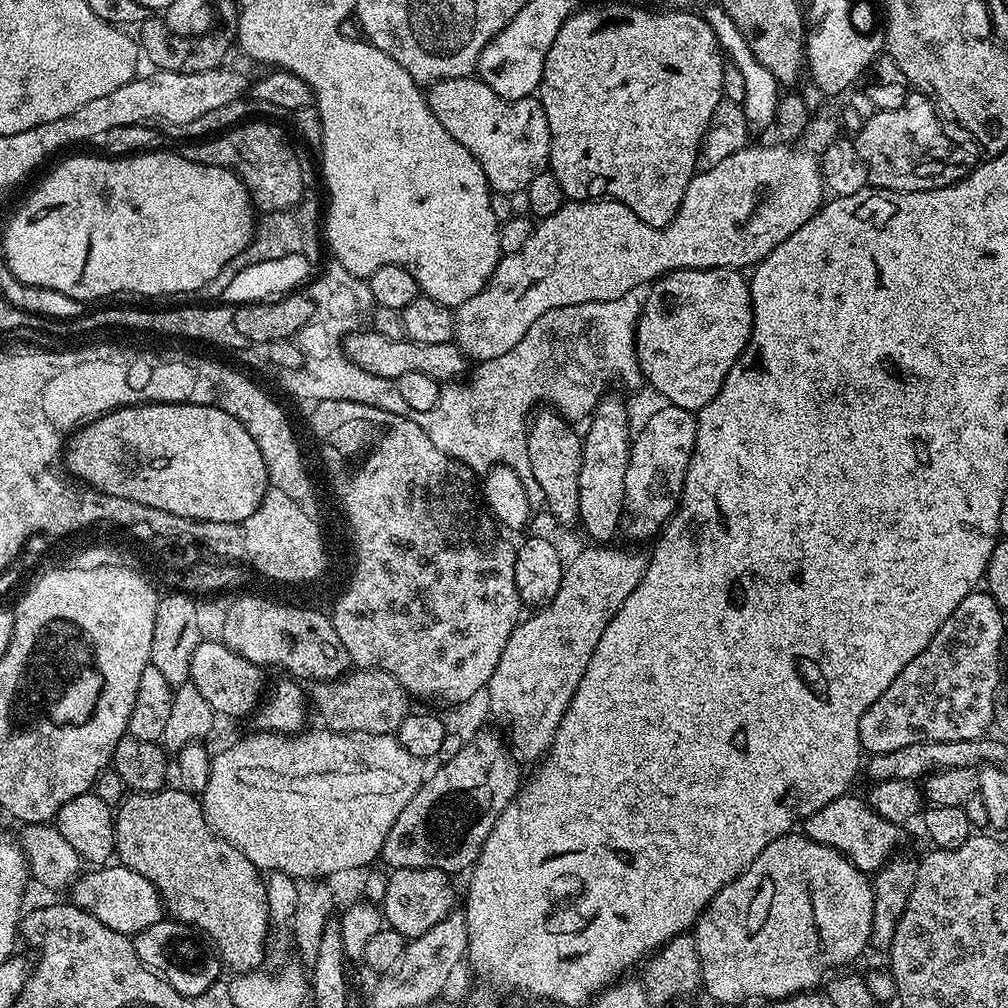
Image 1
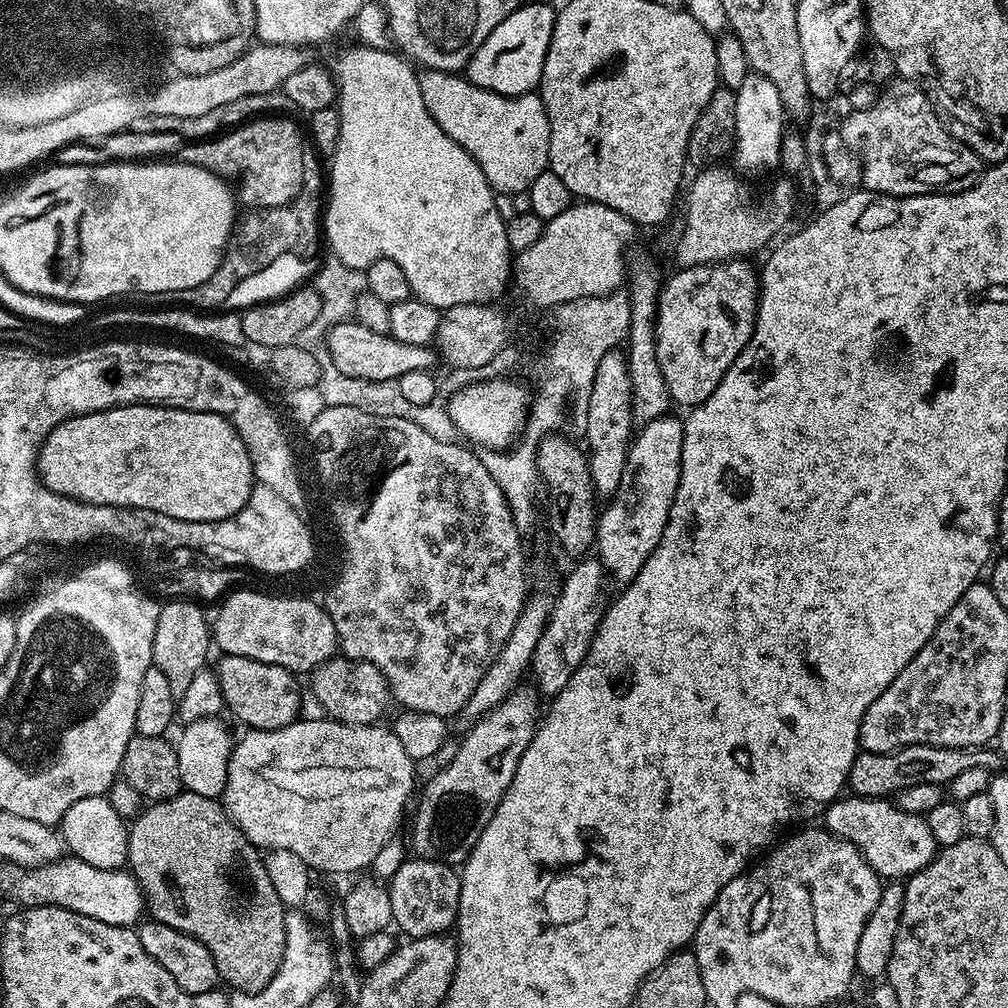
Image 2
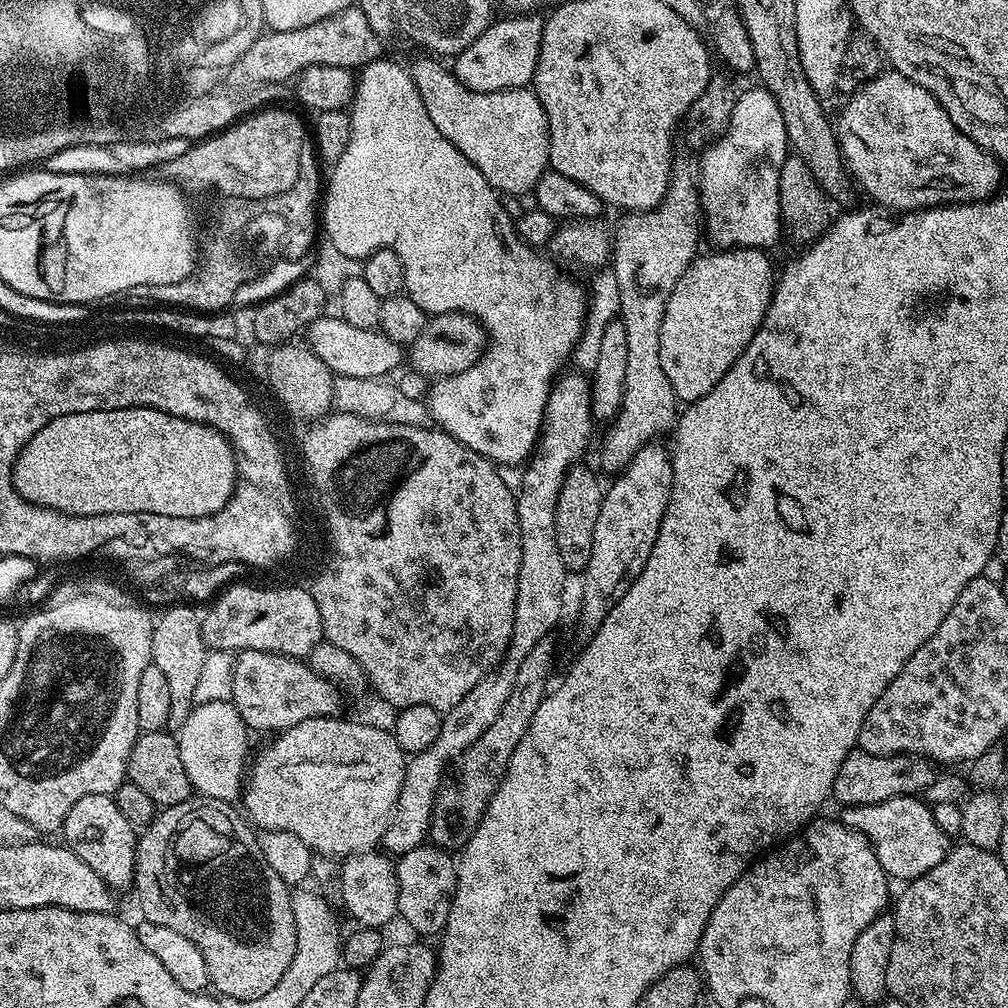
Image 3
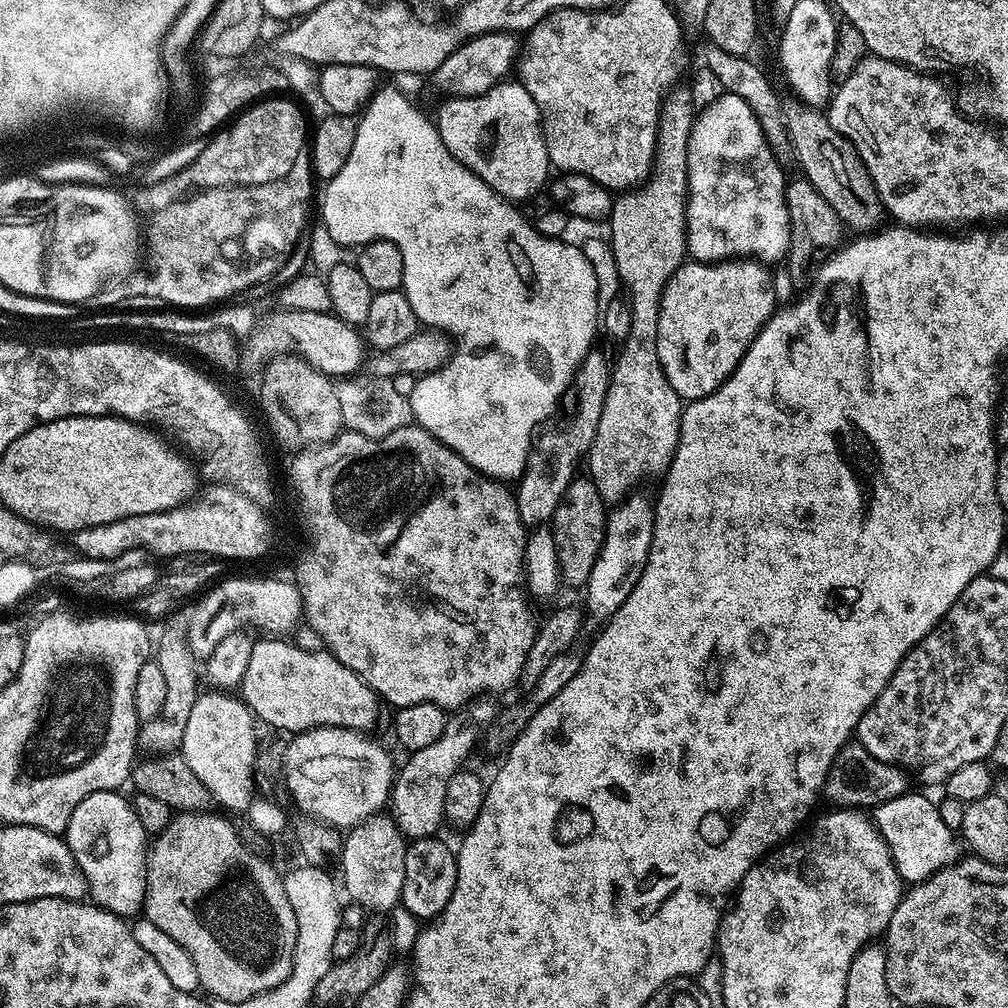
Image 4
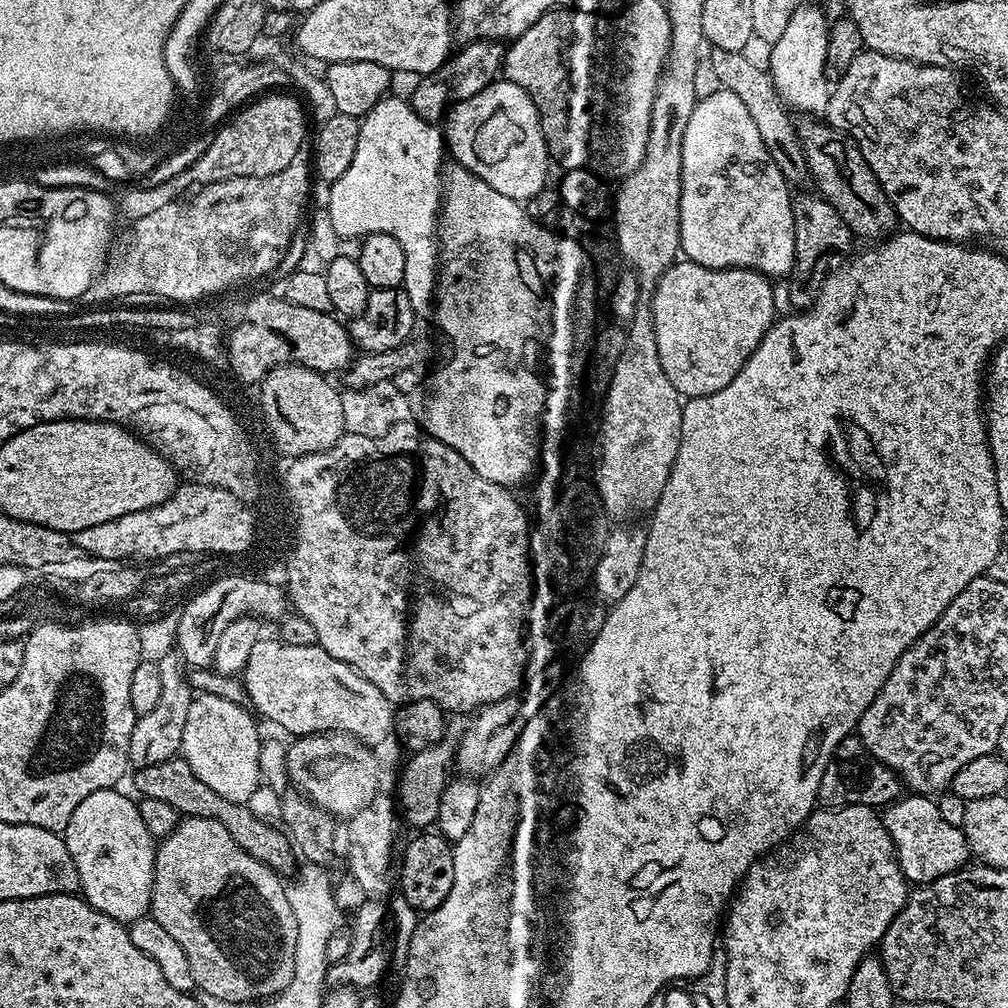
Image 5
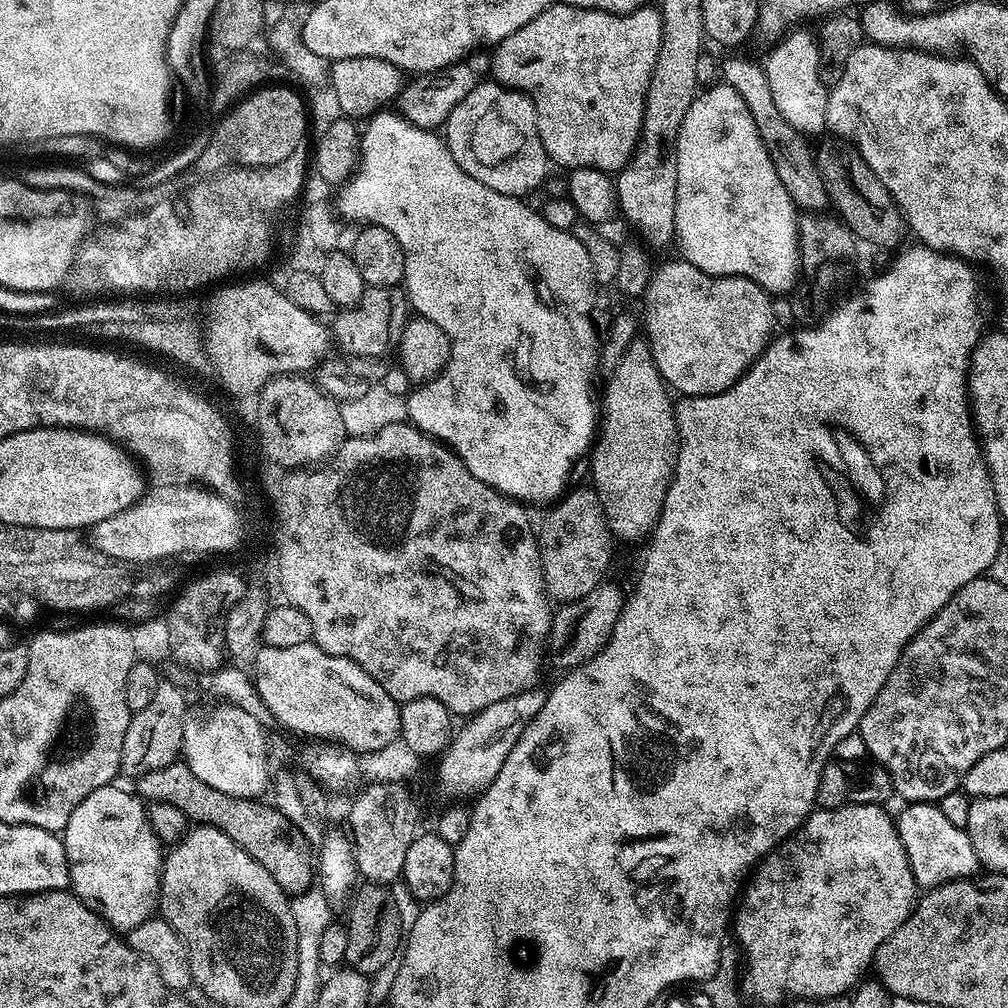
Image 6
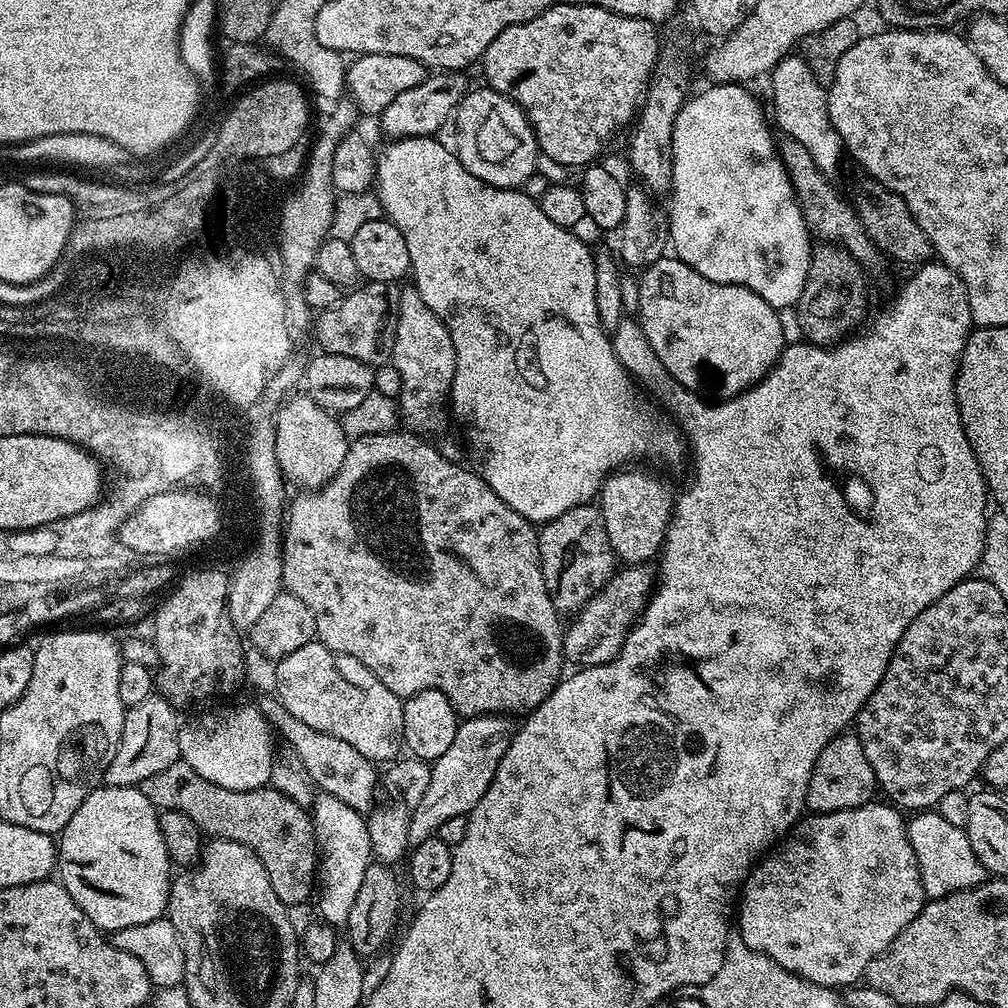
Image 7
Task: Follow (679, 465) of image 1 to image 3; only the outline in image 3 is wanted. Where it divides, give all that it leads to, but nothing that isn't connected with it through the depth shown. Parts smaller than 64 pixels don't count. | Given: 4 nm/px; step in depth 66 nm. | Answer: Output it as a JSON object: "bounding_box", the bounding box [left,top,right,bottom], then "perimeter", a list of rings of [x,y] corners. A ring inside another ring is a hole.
{"bounding_box":[572,442,673,652],"perimeter":[[[653,442],[643,447],[642,450],[635,455],[631,463],[629,463],[627,467],[619,473],[619,476],[616,478],[618,480],[611,487],[608,486],[605,491],[602,508],[599,511],[598,518],[595,520],[594,542],[591,546],[590,562],[587,563],[587,566],[584,568],[582,574],[582,579],[584,579],[582,582],[582,604],[580,606],[578,622],[576,624],[574,640],[572,642],[575,647],[575,651],[579,652],[584,650],[586,646],[590,644],[594,638],[594,634],[597,633],[599,626],[605,621],[605,618],[609,614],[610,610],[612,610],[614,606],[622,600],[623,594],[626,594],[626,591],[633,585],[634,581],[637,580],[638,575],[640,575],[642,570],[645,569],[647,559],[650,558],[650,552],[653,549],[654,542],[657,540],[658,530],[661,528],[662,518],[665,516],[666,506],[669,505],[670,494],[673,490],[673,466],[671,462],[671,455],[666,448],[663,449],[661,446],[661,443]]]}

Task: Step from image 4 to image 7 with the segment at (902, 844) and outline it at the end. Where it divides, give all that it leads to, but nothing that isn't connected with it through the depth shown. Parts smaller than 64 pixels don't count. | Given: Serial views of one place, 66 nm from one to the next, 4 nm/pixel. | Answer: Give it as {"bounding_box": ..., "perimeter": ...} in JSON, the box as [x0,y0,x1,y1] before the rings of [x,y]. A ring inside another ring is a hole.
{"bounding_box":[907,810,990,900],"perimeter":[[[920,810],[913,816],[916,817],[907,821],[908,837],[928,900],[961,892],[963,888],[974,888],[989,879],[990,873],[984,869],[982,862],[978,862],[978,854],[974,854],[974,846],[970,846],[970,838],[963,828],[954,826],[954,822],[946,822],[946,818],[942,818],[936,810]]]}

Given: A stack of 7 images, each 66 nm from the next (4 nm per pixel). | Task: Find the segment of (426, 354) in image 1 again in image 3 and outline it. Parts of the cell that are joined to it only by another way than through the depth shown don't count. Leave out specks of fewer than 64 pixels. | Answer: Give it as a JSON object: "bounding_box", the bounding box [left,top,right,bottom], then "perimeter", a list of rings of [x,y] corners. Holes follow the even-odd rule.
{"bounding_box":[310,314,406,380],"perimeter":[[[323,314],[318,317],[310,325],[310,331],[312,331],[312,340],[310,339],[312,352],[318,354],[318,358],[322,358],[322,362],[326,362],[328,369],[336,376],[367,380],[384,378],[392,374],[388,372],[395,373],[401,367],[400,360],[402,364],[406,356],[405,349],[394,343],[385,332],[375,328],[362,330],[358,326],[350,326],[350,322],[346,322],[336,314],[333,316]]]}

